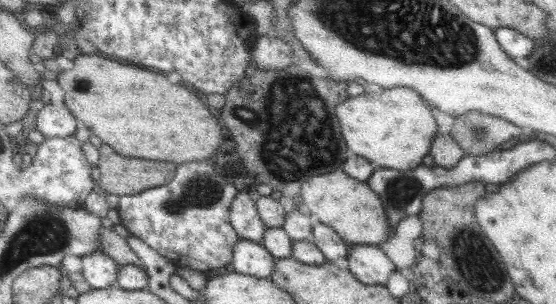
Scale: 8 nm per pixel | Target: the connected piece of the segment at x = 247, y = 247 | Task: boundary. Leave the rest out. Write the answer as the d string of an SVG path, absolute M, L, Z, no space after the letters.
M240 239L235 245L235 260L232 261L230 270L257 279L270 278L274 272L275 261L261 243Z

